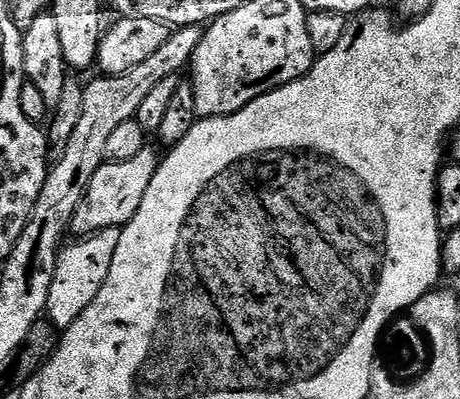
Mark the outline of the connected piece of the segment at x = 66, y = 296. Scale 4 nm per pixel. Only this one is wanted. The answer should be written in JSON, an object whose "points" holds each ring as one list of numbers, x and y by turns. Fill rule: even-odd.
{"points":[[104,229,89,237,74,240,74,245,66,244,57,255,55,279,51,279,51,291,47,295,45,313,54,329,64,331,91,307,95,295,107,283,107,271,111,271,111,259,115,259,115,247,119,247,121,229]]}

